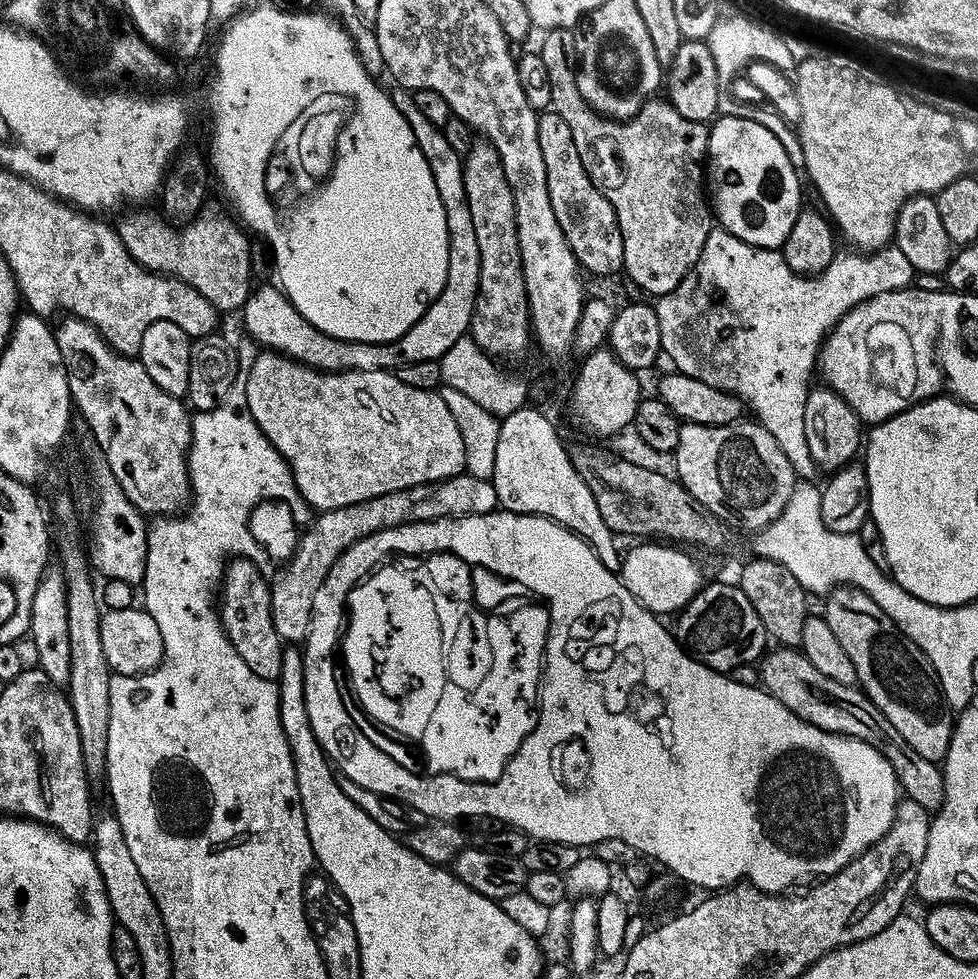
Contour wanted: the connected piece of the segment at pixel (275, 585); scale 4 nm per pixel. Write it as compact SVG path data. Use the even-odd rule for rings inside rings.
M467 474L451 476L438 482L410 486L406 490L394 490L390 494L378 494L378 498L366 498L366 502L354 502L354 506L342 506L335 508L333 512L319 513L307 525L306 531L299 537L296 549L290 560L283 565L280 577L271 581L272 597L270 598L270 618L274 618L274 630L278 630L281 641L289 645L299 645L310 630L312 611L314 610L314 594L318 594L318 586L330 572L330 566L334 566L339 556L354 542L374 534L379 528L393 528L394 526L406 526L406 522L430 522L438 518L454 518L455 516L477 516L487 512L497 511L498 505L494 486L491 480L486 478L474 478Z

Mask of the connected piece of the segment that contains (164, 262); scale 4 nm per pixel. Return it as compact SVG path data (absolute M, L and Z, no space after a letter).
M136 210L133 216L125 218L115 225L124 248L134 262L146 270L158 272L162 276L175 276L186 282L216 307L217 313L232 312L243 309L248 295L254 291L251 274L250 236L231 215L219 216L212 212L201 214L190 223L177 226L163 215L155 216L152 212Z

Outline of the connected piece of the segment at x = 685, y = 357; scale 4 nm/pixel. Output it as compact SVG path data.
M716 226L706 238L702 254L698 254L695 269L689 270L670 294L654 300L658 330L662 330L660 346L663 355L672 359L671 367L690 378L698 378L698 382L706 382L706 386L739 396L747 407L749 404L756 411L755 419L776 439L782 454L786 454L800 478L812 478L818 472L806 446L804 415L810 387L808 379L814 376L824 337L854 306L878 294L911 284L918 289L936 291L943 291L946 286L945 279L937 272L916 272L906 254L894 244L873 252L848 251L852 252L837 251L823 271L803 276L790 268L783 251L755 248Z

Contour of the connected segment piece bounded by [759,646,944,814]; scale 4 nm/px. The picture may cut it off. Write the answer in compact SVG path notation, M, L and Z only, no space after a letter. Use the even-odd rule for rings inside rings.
M776 646L763 657L759 665L760 679L764 691L771 694L788 712L793 712L810 726L818 726L824 732L849 736L874 744L887 756L897 774L903 795L918 802L929 814L936 813L944 801L944 773L935 760L922 758L905 744L904 739L890 726L886 714L874 706L874 702L856 686L842 685L828 678L807 660L802 651Z

